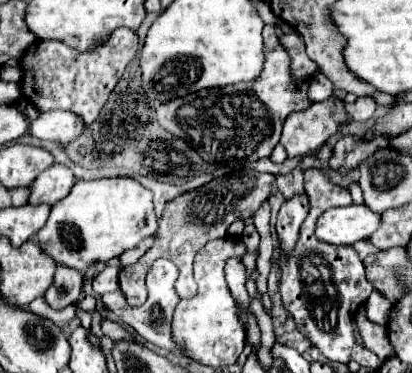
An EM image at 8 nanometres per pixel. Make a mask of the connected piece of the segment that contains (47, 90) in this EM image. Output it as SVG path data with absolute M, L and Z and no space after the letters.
M117 28L107 44L87 54L57 40L35 42L21 58L21 90L25 98L29 98L39 110L69 110L73 114L79 114L85 124L89 124L97 118L101 106L105 104L105 98L109 98L109 92L121 78L125 66L137 56L137 50L139 38L129 28Z

